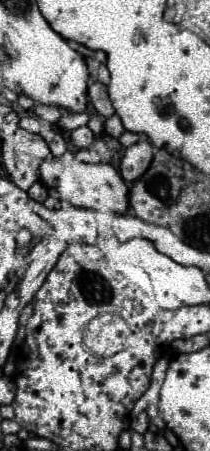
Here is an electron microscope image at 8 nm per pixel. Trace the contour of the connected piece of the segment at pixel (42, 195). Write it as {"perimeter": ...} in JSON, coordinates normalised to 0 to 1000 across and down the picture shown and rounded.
{"perimeter":[[[176,401],[176,406],[157,406],[157,410],[148,410],[148,419],[138,419],[129,428],[138,428],[138,437],[148,437],[148,441],[167,441],[167,446],[186,446],[186,450],[205,450],[205,446],[233,437],[233,419],[224,419],[214,410],[195,410],[186,401]]]}

